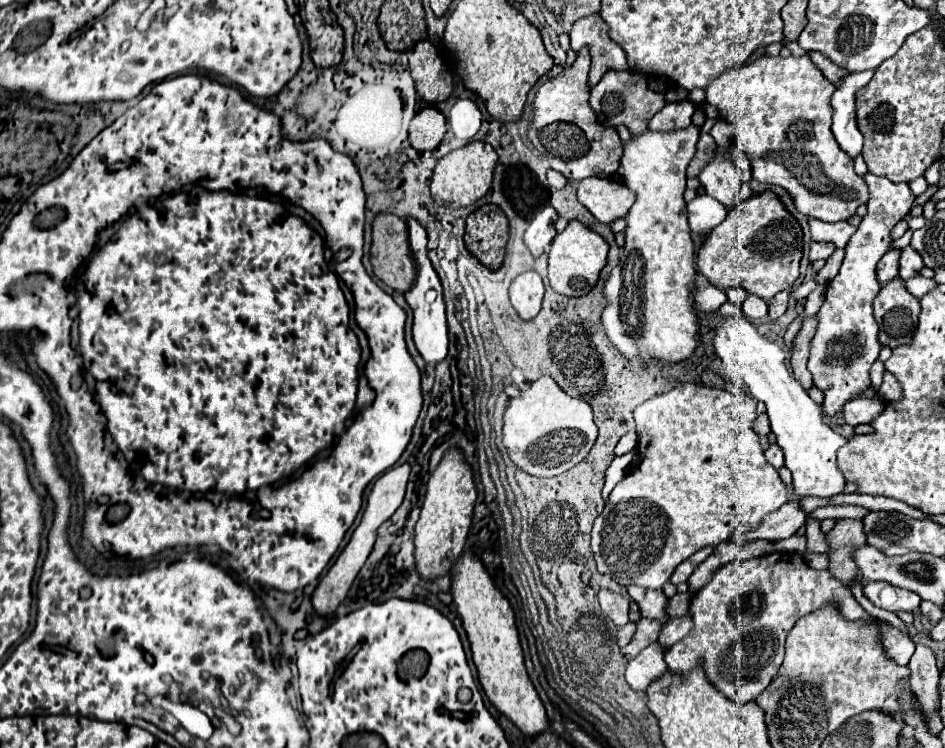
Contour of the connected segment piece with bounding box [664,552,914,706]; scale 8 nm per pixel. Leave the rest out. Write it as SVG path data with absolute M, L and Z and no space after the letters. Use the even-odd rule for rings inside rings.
M772 552L744 562L728 562L718 568L712 580L694 594L690 602L692 630L666 648L664 662L672 674L686 676L702 666L708 682L724 696L744 706L760 696L776 676L782 658L784 642L794 622L812 614L824 604L832 604L850 622L876 624L884 654L898 666L906 666L914 654L914 642L898 628L872 618L852 596L852 592L836 580L828 570L814 570L800 554Z

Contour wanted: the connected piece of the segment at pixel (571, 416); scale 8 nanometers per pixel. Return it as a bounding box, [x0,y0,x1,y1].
[502,376,598,476]

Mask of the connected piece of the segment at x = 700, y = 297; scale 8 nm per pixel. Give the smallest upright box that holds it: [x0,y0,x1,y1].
[694,284,728,314]

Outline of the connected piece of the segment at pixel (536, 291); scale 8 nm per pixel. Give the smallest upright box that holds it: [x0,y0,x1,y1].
[510,272,544,320]

